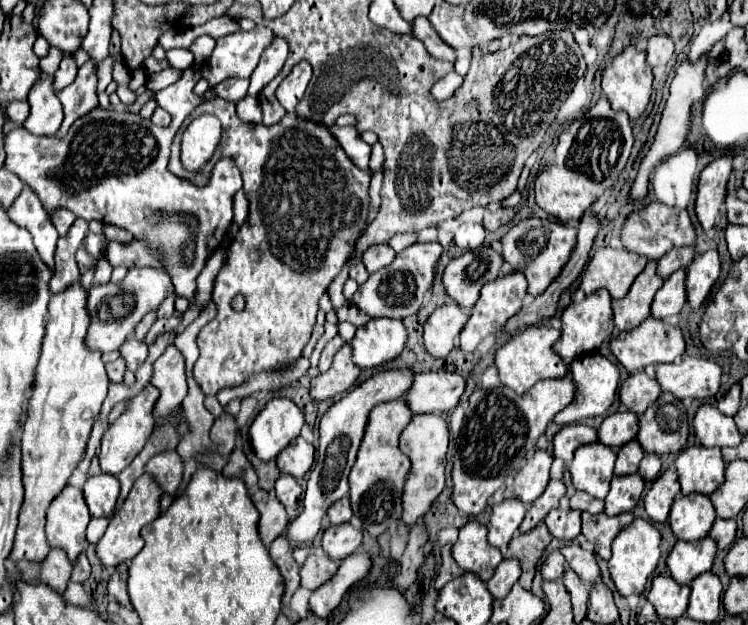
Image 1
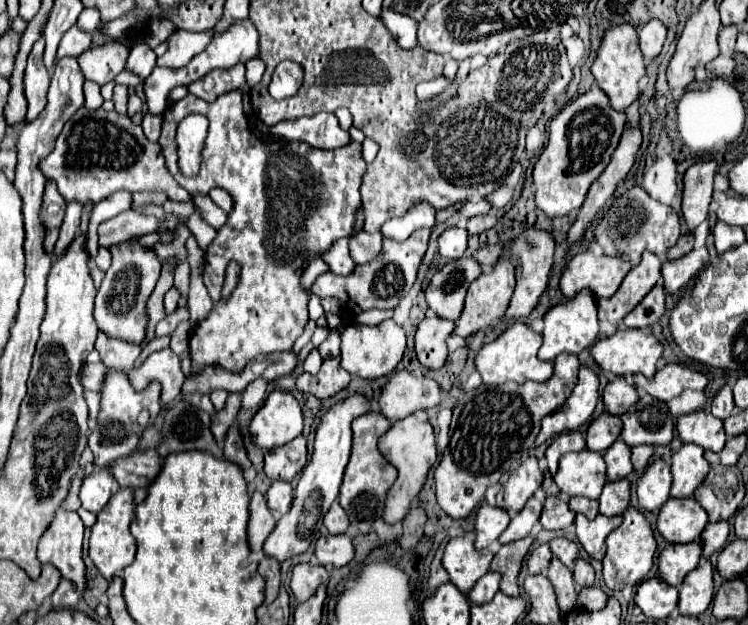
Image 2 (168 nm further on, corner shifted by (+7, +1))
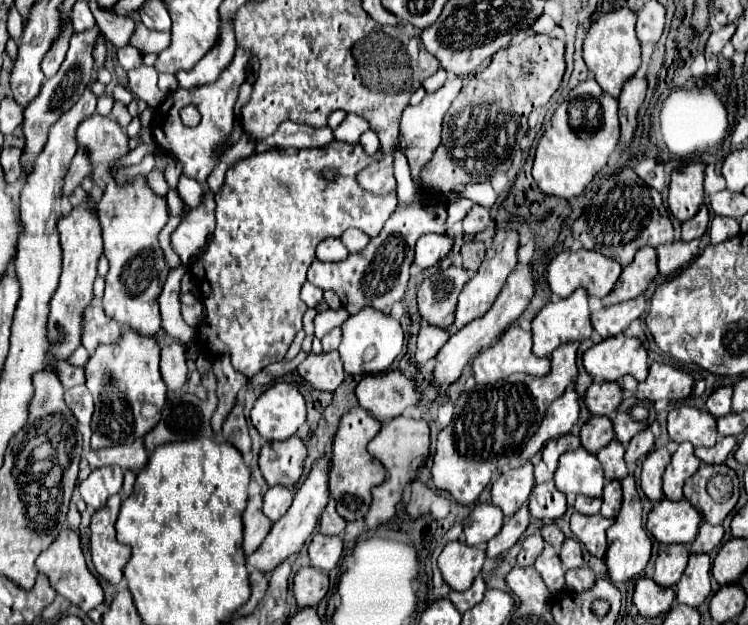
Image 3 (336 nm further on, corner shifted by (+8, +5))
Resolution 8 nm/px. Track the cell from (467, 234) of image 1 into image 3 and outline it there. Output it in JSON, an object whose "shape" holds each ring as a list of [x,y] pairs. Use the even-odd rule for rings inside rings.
{"shape":[[[422,235],[416,243],[416,259],[414,263],[420,265],[422,269],[428,269],[432,265],[438,265],[448,253],[452,251],[454,239],[450,235]]]}

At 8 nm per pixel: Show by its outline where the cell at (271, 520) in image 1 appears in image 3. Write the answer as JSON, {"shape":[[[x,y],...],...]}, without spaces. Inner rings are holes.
{"shape":[[[262,495],[250,497],[248,507],[244,511],[244,551],[246,555],[254,553],[260,547],[270,527],[272,527],[272,521],[262,511]]]}

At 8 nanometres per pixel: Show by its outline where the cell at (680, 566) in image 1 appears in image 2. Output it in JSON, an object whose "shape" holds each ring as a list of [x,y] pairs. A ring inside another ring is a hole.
{"shape":[[[697,541],[685,545],[667,545],[659,555],[659,577],[671,585],[679,587],[689,571],[693,571],[701,557],[701,545]]]}

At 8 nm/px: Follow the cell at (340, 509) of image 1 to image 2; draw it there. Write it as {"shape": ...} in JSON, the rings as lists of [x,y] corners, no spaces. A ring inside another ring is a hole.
{"shape":[[[335,501],[335,503],[331,505],[331,509],[327,511],[327,515],[325,515],[325,519],[323,519],[323,527],[325,527],[327,533],[331,533],[331,535],[341,535],[341,533],[347,531],[349,519],[347,519],[343,507],[339,507],[337,501]]]}

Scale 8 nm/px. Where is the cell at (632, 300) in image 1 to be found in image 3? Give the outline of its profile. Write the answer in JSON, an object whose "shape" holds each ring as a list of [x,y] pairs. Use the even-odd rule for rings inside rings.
{"shape":[[[642,247],[636,253],[634,261],[622,271],[612,293],[602,299],[602,305],[610,307],[610,305],[618,305],[642,295],[650,287],[656,275],[658,275],[656,251],[652,247]]]}

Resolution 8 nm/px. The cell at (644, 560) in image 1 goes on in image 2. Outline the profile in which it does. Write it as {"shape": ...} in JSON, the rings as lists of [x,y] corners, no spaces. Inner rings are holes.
{"shape":[[[629,505],[627,511],[623,513],[623,523],[615,531],[611,531],[607,537],[607,555],[603,557],[603,579],[607,587],[617,591],[627,585],[633,587],[639,581],[643,581],[643,577],[649,573],[653,565],[655,549],[657,549],[655,537],[653,537],[653,531],[645,515],[639,509],[635,509],[633,505]]]}

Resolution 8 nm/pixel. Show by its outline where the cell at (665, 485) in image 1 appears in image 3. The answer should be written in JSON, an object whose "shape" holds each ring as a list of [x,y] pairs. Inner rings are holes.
{"shape":[[[658,447],[654,449],[644,465],[642,465],[642,481],[640,481],[640,487],[644,491],[644,495],[656,503],[656,501],[662,501],[664,499],[664,491],[662,491],[662,475],[666,471],[666,465],[670,463],[670,453],[666,447]]]}

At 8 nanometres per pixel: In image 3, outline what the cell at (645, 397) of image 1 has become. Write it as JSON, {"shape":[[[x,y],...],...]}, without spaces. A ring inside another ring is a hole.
{"shape":[[[616,381],[592,383],[586,391],[586,405],[594,415],[606,415],[612,419],[620,403],[622,403],[622,387]]]}

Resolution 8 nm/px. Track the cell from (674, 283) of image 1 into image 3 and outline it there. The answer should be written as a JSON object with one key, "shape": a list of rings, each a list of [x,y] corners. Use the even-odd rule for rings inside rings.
{"shape":[[[644,295],[630,299],[628,303],[620,303],[618,307],[602,307],[600,311],[592,311],[592,327],[602,335],[602,339],[622,333],[634,319],[638,319],[648,309],[648,299]]]}

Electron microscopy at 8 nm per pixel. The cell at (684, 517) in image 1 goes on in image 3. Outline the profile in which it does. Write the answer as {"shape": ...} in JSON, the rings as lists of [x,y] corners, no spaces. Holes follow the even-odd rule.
{"shape":[[[688,499],[658,501],[648,513],[646,529],[660,543],[692,543],[702,523],[700,511],[688,503]]]}

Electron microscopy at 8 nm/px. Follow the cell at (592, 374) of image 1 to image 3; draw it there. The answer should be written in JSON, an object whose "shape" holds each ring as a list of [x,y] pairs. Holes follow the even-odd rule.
{"shape":[[[574,387],[566,389],[562,397],[558,397],[546,411],[544,421],[540,423],[538,431],[534,433],[534,437],[526,443],[522,457],[530,459],[534,457],[550,439],[556,439],[560,435],[570,433],[570,429],[574,427],[574,423],[580,417],[580,397],[576,393]]]}

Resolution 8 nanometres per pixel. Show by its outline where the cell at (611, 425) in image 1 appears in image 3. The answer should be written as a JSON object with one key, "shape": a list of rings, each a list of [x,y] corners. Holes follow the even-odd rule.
{"shape":[[[592,417],[580,431],[582,447],[590,453],[598,453],[602,447],[606,447],[614,439],[612,421],[608,417]]]}

